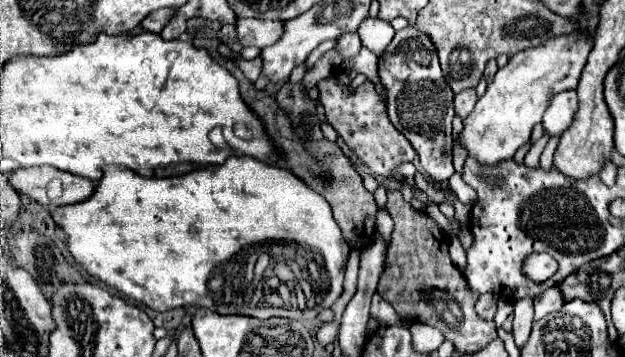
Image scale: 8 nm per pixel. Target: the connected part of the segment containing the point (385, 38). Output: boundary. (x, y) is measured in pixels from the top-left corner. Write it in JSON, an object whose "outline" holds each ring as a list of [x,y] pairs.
{"outline":[[[371,16],[359,28],[359,38],[361,38],[363,46],[369,48],[377,56],[385,54],[385,48],[393,40],[393,34],[395,34],[395,30],[391,28],[389,22],[383,22],[383,20],[377,20]]]}

